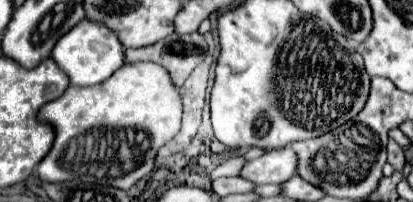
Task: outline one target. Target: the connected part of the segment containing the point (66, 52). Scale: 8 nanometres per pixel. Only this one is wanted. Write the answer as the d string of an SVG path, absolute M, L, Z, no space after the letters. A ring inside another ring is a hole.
M82 20L78 22L58 44L54 46L52 58L56 64L68 74L70 84L74 86L94 86L110 78L122 64L124 64L124 46L120 44L118 36L114 30L106 28L106 24L98 24L94 20ZM94 44L100 44L104 50L96 50Z

